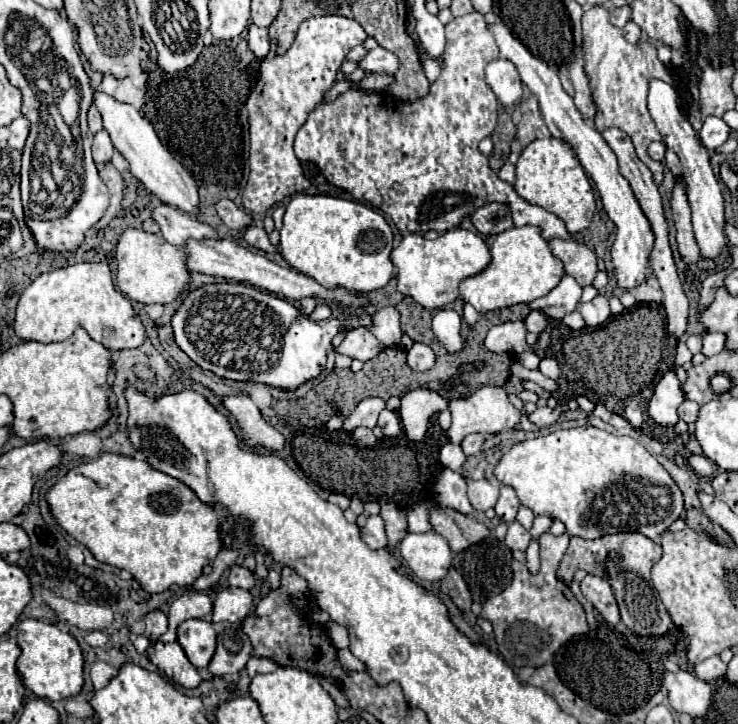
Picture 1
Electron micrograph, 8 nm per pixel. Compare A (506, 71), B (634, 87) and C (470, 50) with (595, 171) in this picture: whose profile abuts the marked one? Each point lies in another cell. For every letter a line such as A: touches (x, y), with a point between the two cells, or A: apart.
A: touches (516, 68)
B: touches (596, 127)
C: touches (493, 39)

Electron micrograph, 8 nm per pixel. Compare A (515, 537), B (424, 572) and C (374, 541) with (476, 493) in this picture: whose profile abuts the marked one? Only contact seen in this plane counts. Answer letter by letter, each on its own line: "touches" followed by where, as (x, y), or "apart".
A: apart
B: apart
C: apart

